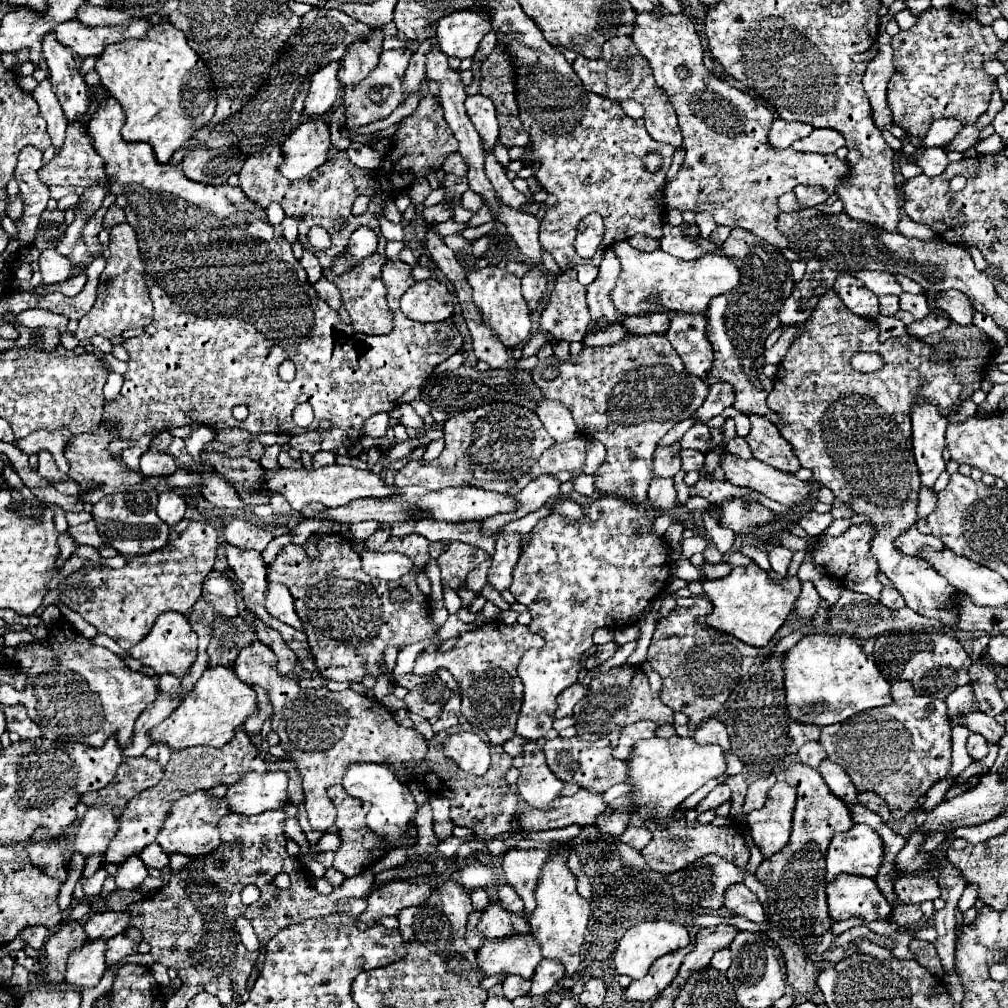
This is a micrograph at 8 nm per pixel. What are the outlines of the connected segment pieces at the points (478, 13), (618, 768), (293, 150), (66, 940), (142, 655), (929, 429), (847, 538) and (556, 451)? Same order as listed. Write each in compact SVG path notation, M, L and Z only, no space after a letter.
M474 7L454 11L438 21L438 45L452 57L474 57L482 37L490 33L490 9Z
M614 727L606 737L598 739L598 741L582 741L578 737L572 737L572 739L556 737L552 741L546 741L544 743L546 763L548 763L550 771L564 783L578 783L584 789L604 793L612 785L626 781L626 761L612 757L612 751L618 745L620 733L622 733L622 727Z
M312 119L312 121L306 121L302 125L298 125L290 137L282 143L282 151L284 151L284 165L280 167L282 175L286 179L300 179L300 177L306 177L310 175L312 171L316 171L320 165L324 165L328 161L328 149L330 149L330 129L328 125L322 121L322 119Z
M64 921L60 929L46 941L44 945L44 979L52 983L60 983L64 979L66 971L66 957L72 949L86 943L86 931L84 925L78 921Z
M166 611L162 613L154 627L150 629L150 633L130 649L130 657L142 661L142 665L154 669L156 675L164 675L164 673L170 673L178 679L184 679L188 675L188 669L190 665L194 663L198 655L198 635L194 633L194 629L190 627L188 619L180 613L174 613L174 611Z
M914 403L912 407L912 445L920 471L922 485L932 487L946 463L942 453L946 449L944 433L948 421L934 403Z
M864 523L852 525L840 537L826 537L826 539L818 541L816 547L812 549L812 557L814 557L816 565L824 565L828 571L832 571L844 583L846 589L856 591L856 593L864 593L868 597L878 599L882 583L876 579L878 563L876 563L876 559L870 553L870 541L868 541L870 537L872 537L872 533L870 533L868 523L866 525Z
M576 437L568 443L556 443L554 447L546 449L532 467L530 475L538 477L540 473L568 471L572 473L572 481L574 481L580 475L584 461L586 461L586 441L582 437Z

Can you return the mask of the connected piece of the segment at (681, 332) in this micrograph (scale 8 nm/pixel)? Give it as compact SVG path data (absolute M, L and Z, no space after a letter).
M680 313L670 317L670 329L666 339L680 355L686 373L706 379L710 365L714 363L714 349L706 335L708 319L698 313Z

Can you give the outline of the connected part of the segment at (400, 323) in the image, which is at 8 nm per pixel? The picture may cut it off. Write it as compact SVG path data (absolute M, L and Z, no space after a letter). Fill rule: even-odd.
M108 97L106 103L92 115L90 119L90 135L94 137L94 147L98 151L98 155L104 159L104 167L108 173L108 181L110 181L110 191L116 195L116 203L124 209L128 223L134 227L136 237L138 237L138 247L140 247L140 255L142 255L142 263L144 263L144 271L146 271L146 285L148 285L148 293L150 299L154 303L154 319L148 327L144 327L144 333L136 339L126 339L122 343L122 347L128 351L130 359L128 359L128 371L124 375L124 385L120 389L120 393L116 395L116 399L112 401L104 401L104 413L102 413L102 423L110 423L110 427L114 429L114 439L122 439L122 441L130 441L132 445L128 449L124 449L120 453L124 465L128 469L138 469L138 459L142 453L148 451L148 443L150 439L162 431L162 429L170 429L170 427L184 427L188 423L202 423L214 431L220 431L224 427L240 427L246 429L248 433L288 433L288 435L302 435L314 429L314 425L320 419L330 419L334 429L340 431L362 431L364 421L380 411L392 411L404 403L414 401L424 385L424 379L432 373L432 369L442 363L444 359L448 359L450 355L454 355L460 347L462 347L462 335L458 333L458 329L454 329L450 325L450 321L442 321L442 323L418 323L418 321L410 321L404 313L400 313L400 295L404 293L404 289L412 287L412 267L404 261L386 261L386 267L382 269L382 281L386 285L386 300L389 308L394 315L394 327L392 333L382 335L382 337L370 337L370 335L362 335L362 333L354 333L350 327L342 325L338 319L338 313L334 309L330 309L326 305L324 299L318 297L318 293L314 291L314 287L308 283L306 271L302 269L300 261L292 255L290 245L286 243L286 239L282 237L282 227L270 227L264 225L262 219L266 219L266 211L262 207L256 207L254 203L250 203L244 193L240 191L240 187L230 187L228 183L212 187L212 185L202 185L196 181L186 179L186 175L182 173L180 165L170 165L170 163L158 163L154 159L154 151L148 143L126 143L120 135L120 127L124 125L124 113L120 109L120 105ZM284 361L292 361L296 365L296 377L290 383L280 381L278 377L278 367ZM300 403L310 403L314 409L314 425L310 425L308 429L300 429L296 427L294 419L292 419L292 411L300 405ZM236 405L246 405L248 407L248 417L240 423L232 417L232 409Z

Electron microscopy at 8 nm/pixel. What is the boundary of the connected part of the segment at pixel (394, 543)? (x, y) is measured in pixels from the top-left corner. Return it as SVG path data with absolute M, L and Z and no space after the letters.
M406 535L406 537L390 537L388 541L378 549L377 552L399 552L410 558L413 562L414 570L422 570L426 562L430 560L430 541L422 535Z

